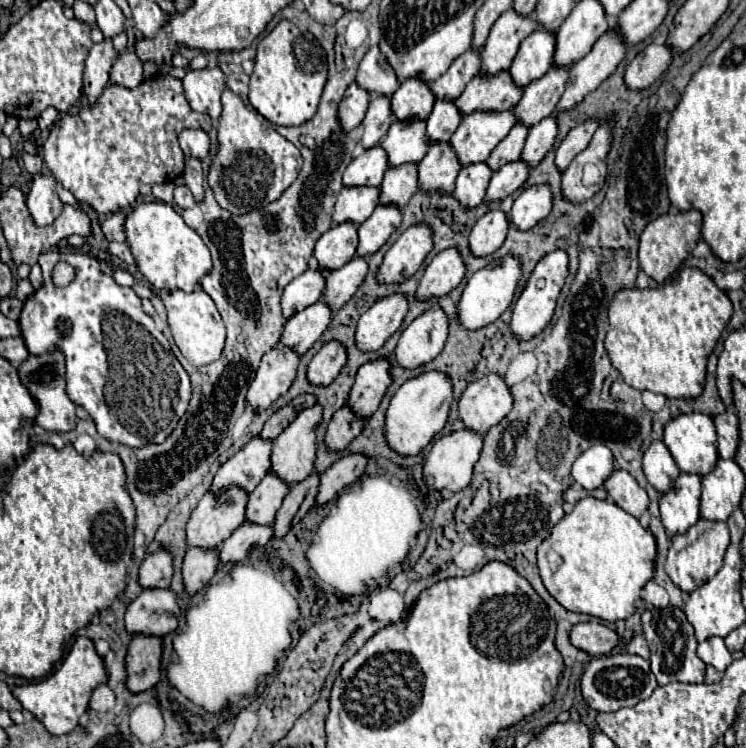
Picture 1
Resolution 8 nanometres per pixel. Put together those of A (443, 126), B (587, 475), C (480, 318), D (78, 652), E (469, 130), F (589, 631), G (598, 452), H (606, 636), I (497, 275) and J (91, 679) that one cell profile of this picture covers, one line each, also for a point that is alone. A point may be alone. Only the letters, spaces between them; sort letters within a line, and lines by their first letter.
A
B G
C I
D J
E
F H

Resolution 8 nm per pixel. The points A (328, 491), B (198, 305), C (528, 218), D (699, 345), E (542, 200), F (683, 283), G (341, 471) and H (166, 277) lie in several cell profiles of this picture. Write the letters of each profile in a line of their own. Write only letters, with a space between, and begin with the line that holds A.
A G
B
C E
D F
H

